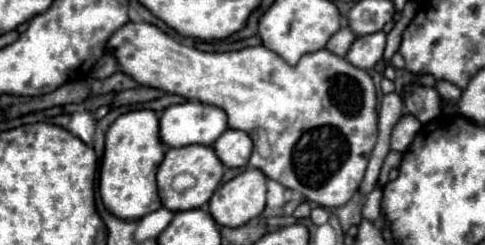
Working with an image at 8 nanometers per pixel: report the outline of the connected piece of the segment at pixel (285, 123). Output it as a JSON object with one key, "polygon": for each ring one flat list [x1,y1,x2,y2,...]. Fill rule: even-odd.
{"polygon":[[128,21,110,35,106,51,116,57,118,69,140,85,224,109,228,127,248,133,254,141,250,167,260,169,304,199,322,207,342,207,358,191,378,135,376,87,364,69,352,67,344,57,320,49,304,55,298,65,292,67,262,45,228,53,206,53,178,43,156,25,134,21]]}

